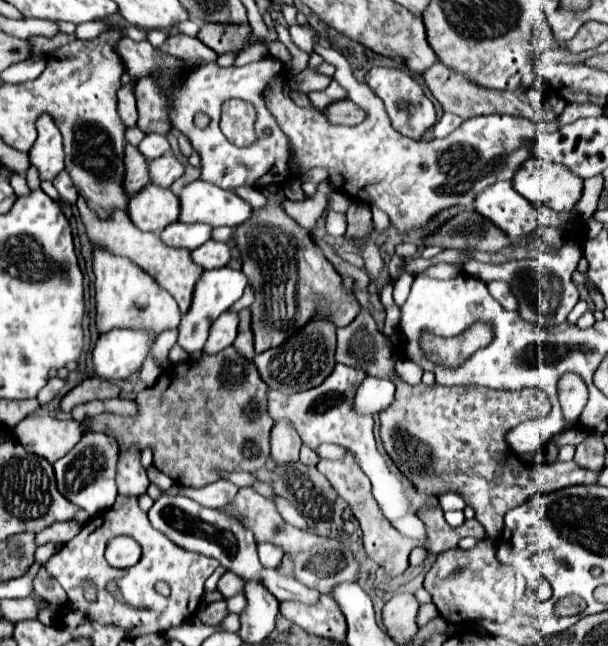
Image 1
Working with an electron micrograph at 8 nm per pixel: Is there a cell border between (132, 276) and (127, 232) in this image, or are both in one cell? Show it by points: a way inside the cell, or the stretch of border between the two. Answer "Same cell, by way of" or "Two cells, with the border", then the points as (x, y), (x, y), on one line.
Two cells, with the border (102, 248), (111, 252), (111, 254), (131, 259), (135, 264), (138, 264), (138, 267), (141, 267), (147, 274), (150, 274), (159, 285)

